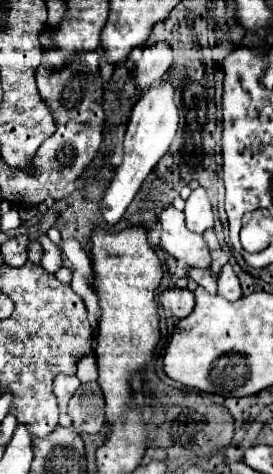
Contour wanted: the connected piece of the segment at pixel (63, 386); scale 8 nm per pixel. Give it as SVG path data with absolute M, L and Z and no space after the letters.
M57 374L53 380L53 392L59 400L59 410L65 412L67 410L67 402L69 398L75 394L75 390L79 388L79 378L75 374Z

